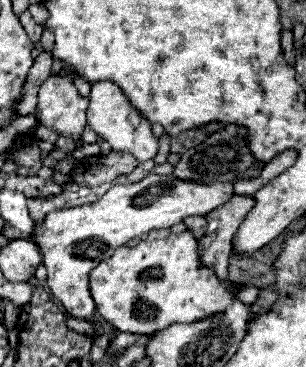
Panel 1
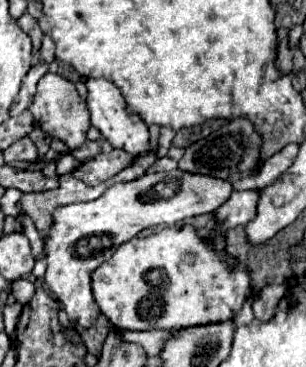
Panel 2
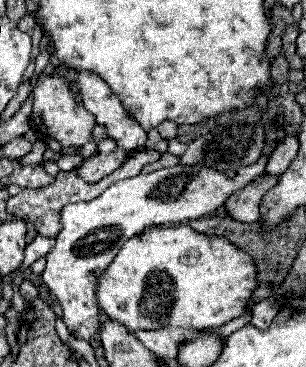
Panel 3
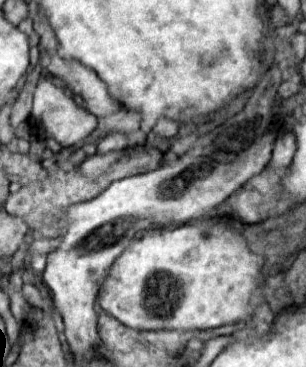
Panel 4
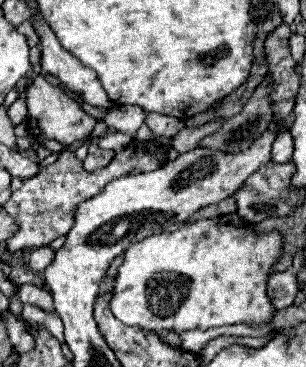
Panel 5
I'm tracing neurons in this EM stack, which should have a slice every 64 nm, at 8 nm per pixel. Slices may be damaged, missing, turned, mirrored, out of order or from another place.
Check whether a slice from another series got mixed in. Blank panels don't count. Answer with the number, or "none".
none

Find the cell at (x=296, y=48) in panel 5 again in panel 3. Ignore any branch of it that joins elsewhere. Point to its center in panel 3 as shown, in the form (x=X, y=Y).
(x=304, y=40)

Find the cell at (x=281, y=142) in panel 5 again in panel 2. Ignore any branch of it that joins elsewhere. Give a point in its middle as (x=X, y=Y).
(x=282, y=161)

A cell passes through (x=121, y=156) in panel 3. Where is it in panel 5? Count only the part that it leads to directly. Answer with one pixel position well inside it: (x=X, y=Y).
(x=97, y=161)

